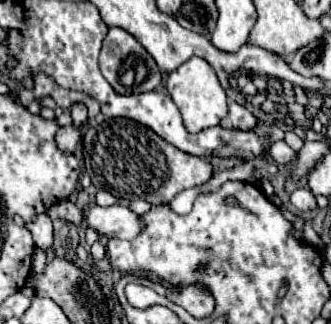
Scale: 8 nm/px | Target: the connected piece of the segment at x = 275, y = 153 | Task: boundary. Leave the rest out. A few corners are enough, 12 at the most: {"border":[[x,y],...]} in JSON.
{"border":[[276,142],[268,158],[280,166],[296,160],[296,150],[286,142]]}

